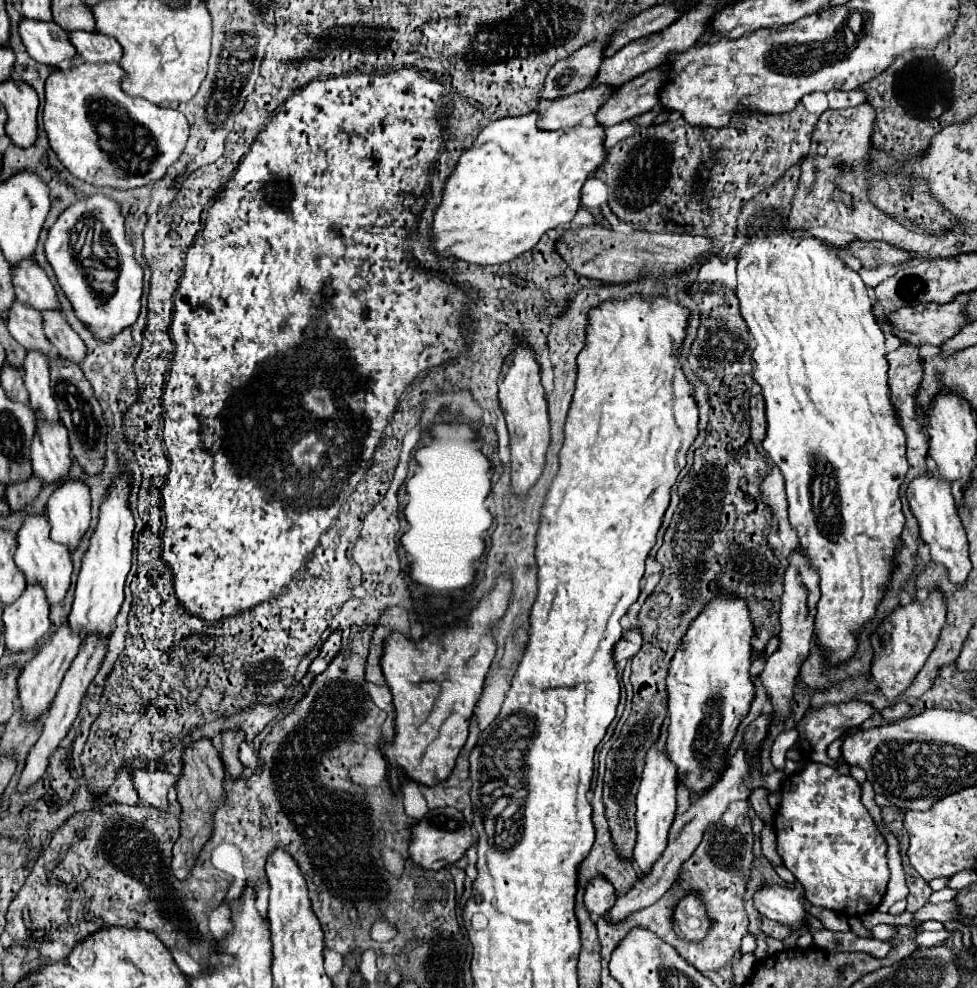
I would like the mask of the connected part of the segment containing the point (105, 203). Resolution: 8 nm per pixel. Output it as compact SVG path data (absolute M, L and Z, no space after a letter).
M95 194L69 206L49 230L45 254L57 274L57 282L71 300L75 314L95 332L109 340L125 326L131 326L141 308L143 270L125 240L123 216L119 206L103 194Z

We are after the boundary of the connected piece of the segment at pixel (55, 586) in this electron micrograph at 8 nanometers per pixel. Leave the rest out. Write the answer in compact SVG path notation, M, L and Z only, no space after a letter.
M27 516L23 522L23 528L17 536L17 552L15 552L15 564L25 576L27 584L39 584L45 590L45 598L49 606L61 604L71 582L71 554L63 544L57 544L49 538L49 522L45 516Z

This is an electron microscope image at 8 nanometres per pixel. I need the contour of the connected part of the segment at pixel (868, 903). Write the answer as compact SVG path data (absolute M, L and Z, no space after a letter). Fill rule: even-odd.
M809 762L801 772L791 774L783 782L783 796L775 816L775 834L779 856L805 886L807 900L813 906L829 908L845 916L867 914L881 904L889 882L889 866L885 858L887 844L861 802L861 784L849 774L841 774L837 768L819 762Z

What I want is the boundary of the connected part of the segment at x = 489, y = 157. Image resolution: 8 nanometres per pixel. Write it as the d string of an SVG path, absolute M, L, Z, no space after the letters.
M539 112L517 118L501 118L489 122L473 146L459 158L453 174L445 182L443 202L435 210L431 226L433 246L439 256L455 256L471 264L503 264L531 250L539 238L551 230L571 222L581 208L581 188L595 168L607 156L605 126L575 126L569 130L541 130L537 126Z

